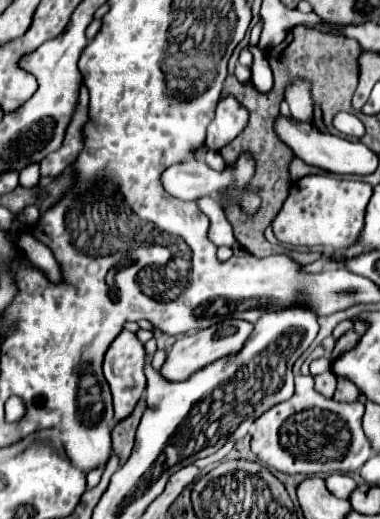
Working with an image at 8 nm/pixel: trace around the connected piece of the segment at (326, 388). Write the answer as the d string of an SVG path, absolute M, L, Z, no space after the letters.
M323 372L319 376L315 376L315 390L321 394L321 396L327 396L327 398L333 398L333 392L335 392L335 376L331 372Z

